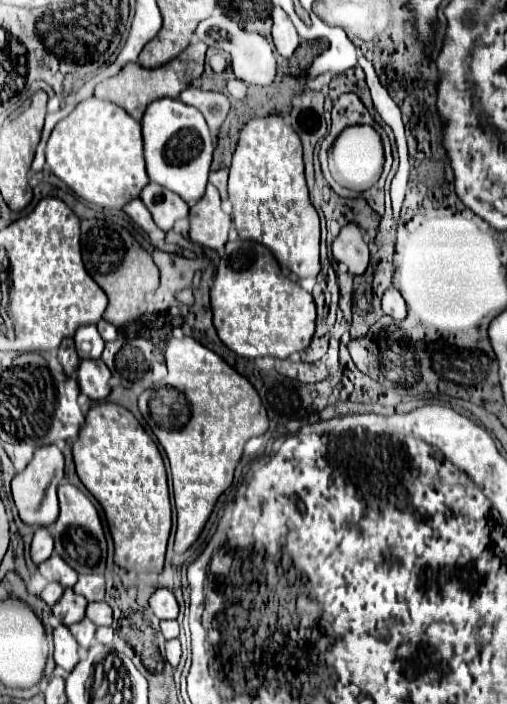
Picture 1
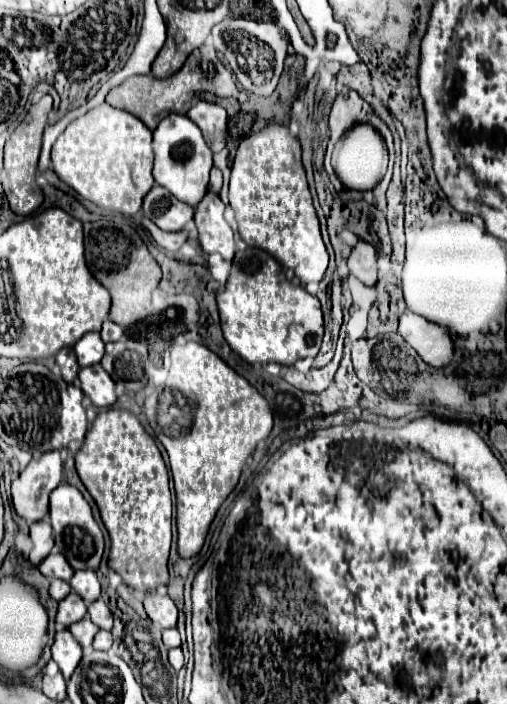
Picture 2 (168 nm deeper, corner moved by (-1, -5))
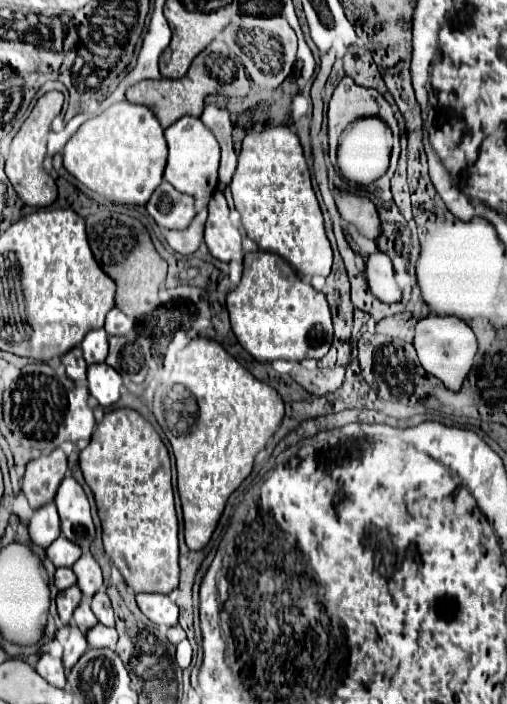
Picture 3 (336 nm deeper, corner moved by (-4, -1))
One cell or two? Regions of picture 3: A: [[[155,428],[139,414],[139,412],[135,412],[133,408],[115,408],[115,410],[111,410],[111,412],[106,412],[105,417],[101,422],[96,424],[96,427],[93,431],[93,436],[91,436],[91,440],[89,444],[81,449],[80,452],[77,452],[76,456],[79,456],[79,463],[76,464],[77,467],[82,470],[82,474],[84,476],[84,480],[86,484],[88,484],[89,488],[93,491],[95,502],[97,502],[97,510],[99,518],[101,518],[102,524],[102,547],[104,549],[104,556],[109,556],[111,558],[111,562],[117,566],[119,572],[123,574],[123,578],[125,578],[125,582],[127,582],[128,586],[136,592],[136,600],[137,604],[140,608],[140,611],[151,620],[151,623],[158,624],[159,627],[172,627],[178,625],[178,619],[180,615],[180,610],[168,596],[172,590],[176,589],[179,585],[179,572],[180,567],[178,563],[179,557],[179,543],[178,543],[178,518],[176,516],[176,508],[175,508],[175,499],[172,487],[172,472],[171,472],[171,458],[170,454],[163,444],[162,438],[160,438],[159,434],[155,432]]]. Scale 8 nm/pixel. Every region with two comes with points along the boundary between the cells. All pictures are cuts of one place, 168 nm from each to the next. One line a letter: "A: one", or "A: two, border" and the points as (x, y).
A: two, border (136, 593), (146, 591), (168, 594)

